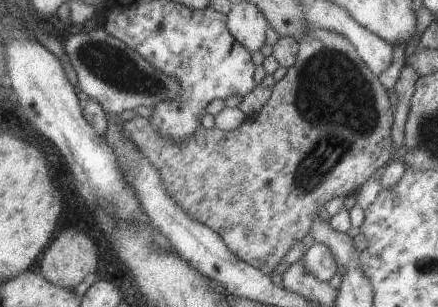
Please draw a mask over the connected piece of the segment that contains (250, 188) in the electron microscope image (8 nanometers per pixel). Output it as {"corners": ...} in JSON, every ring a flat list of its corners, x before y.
{"corners":[[322,29,298,33,296,41,300,49,296,61,286,75,276,81,268,103,258,115,246,119,234,131,200,127,194,135,172,141,162,137,148,119,134,117,124,123,126,135,150,161,154,171,160,171,166,195,170,195,182,213,210,227,232,255,266,275,272,275,274,267,282,263,292,243,308,235,320,207,334,197,344,197,348,191,358,191,362,183,390,161,394,145,390,139,392,103,386,97,386,89,378,83,378,75,360,59,356,47,346,37]]}

